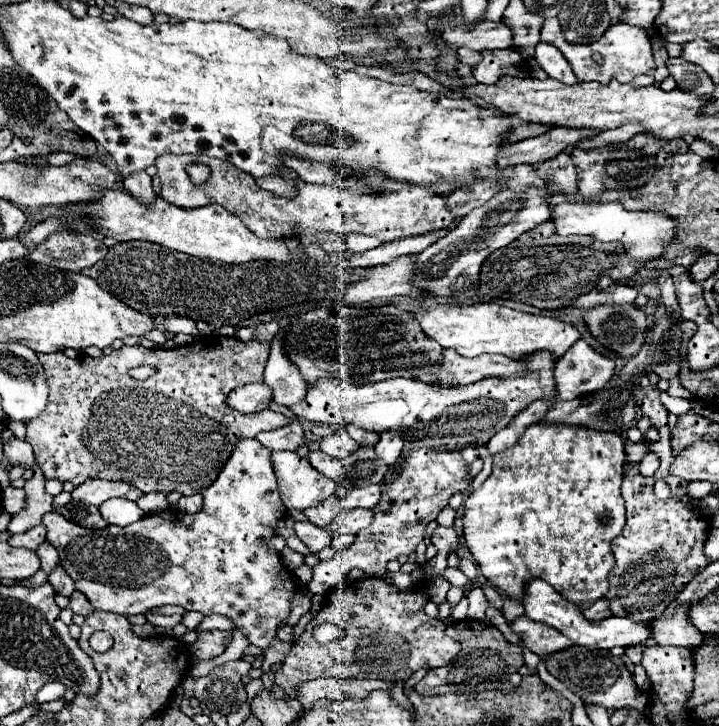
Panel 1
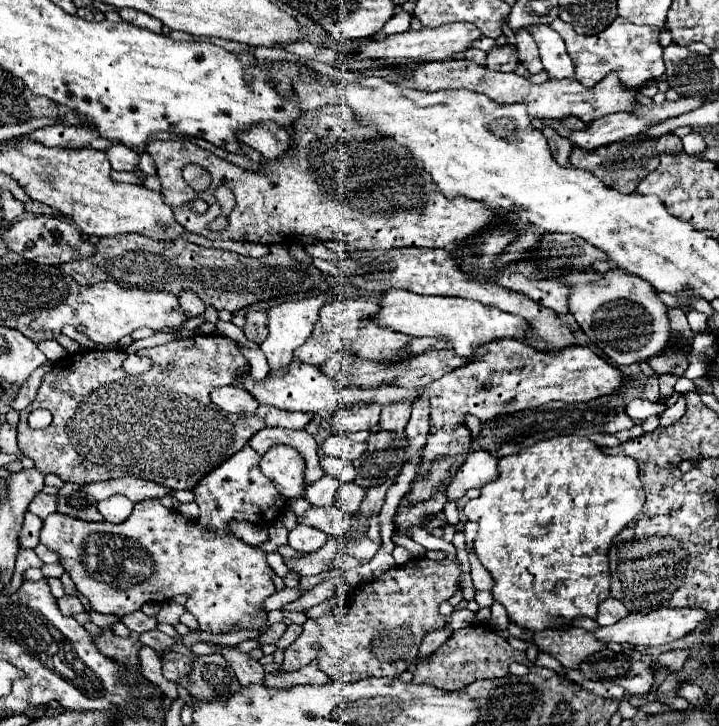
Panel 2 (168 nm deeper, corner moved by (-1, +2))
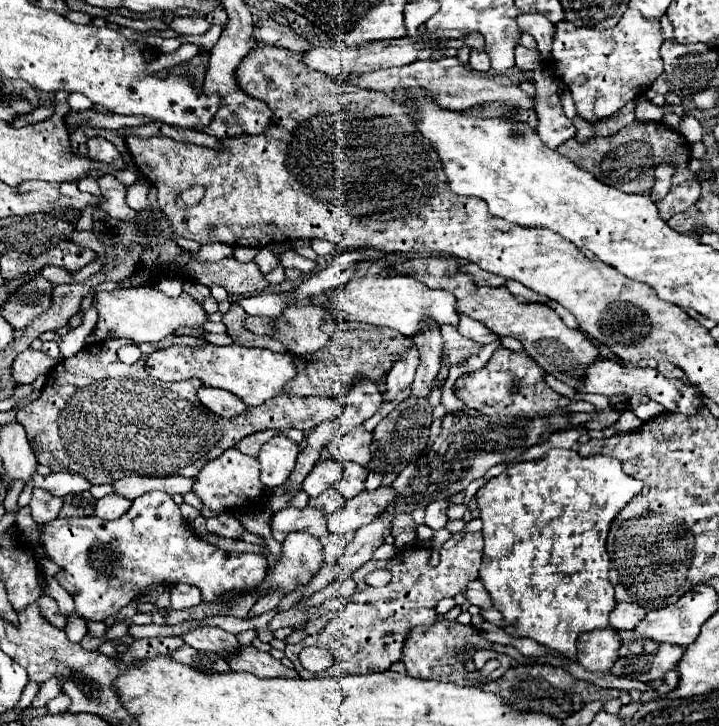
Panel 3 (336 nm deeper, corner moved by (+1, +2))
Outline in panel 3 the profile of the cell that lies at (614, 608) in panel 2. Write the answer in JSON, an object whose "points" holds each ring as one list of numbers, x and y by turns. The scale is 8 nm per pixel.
{"points":[[619,603,615,611,611,613,611,627,621,631,621,629,635,629,647,611,639,603]]}

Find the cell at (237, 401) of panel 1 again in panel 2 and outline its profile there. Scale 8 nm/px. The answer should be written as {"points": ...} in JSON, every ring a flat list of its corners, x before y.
{"points":[[227,385,227,387,217,387,211,393,211,399,217,407,229,413,253,413,259,403,245,391,241,385]]}

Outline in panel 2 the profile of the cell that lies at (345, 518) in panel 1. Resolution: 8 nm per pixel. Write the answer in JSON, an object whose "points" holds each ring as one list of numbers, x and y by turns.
{"points":[[311,507,301,519,301,523,307,523,331,537,341,537,347,533,347,529,351,527,351,515,341,511,339,507]]}

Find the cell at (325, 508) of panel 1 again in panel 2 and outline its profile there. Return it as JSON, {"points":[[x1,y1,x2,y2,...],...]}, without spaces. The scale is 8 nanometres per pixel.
{"points":[[321,477,319,481,311,483,305,491,305,499,313,505,313,507,331,507,335,505,335,495,337,495,337,487,341,483,335,477]]}

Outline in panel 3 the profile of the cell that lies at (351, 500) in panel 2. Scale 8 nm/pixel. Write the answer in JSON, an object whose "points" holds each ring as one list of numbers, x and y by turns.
{"points":[[331,487,331,489,323,491,321,495,317,495,317,497,311,497,311,499,309,499,309,505,311,505,311,507,315,507,315,509,319,509,319,511,327,513,327,515,335,513,337,509,341,509,341,507,343,507,343,503,345,503,345,499,339,495,337,487]]}

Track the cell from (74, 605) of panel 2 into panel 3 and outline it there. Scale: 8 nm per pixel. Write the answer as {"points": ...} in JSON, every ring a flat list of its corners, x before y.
{"points":[[41,595,35,603,37,603,39,613,43,615,43,619,47,619,47,623,51,623,53,627,59,627,59,629,65,627,65,617,59,615,59,609,57,609,57,603,55,603,53,597]]}

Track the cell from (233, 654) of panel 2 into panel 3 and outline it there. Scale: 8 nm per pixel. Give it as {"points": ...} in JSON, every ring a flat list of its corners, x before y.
{"points":[[197,627,197,629,183,633,181,639,199,651,213,651,217,655,227,655,239,649,235,635,219,627]]}

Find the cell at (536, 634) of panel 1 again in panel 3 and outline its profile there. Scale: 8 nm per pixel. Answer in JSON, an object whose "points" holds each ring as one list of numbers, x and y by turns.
{"points":[[613,627,579,635,577,663,589,671,609,671,619,659,621,639]]}

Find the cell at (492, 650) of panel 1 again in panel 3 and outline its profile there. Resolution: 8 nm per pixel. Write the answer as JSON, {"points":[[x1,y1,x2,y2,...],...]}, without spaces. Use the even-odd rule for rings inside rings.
{"points":[[435,621,433,625,421,625,409,631,403,645,403,663,407,667,407,675,417,679,433,679,433,681,445,681,457,685,465,685,465,683,479,685,479,681,475,681,479,677,479,671,469,673,461,657,455,653,455,647,463,647,465,651,469,651,471,645,477,645,479,649,489,649,491,643,485,641,475,631,473,625,447,625,447,623,451,621],[465,677,469,677,469,681]]}

